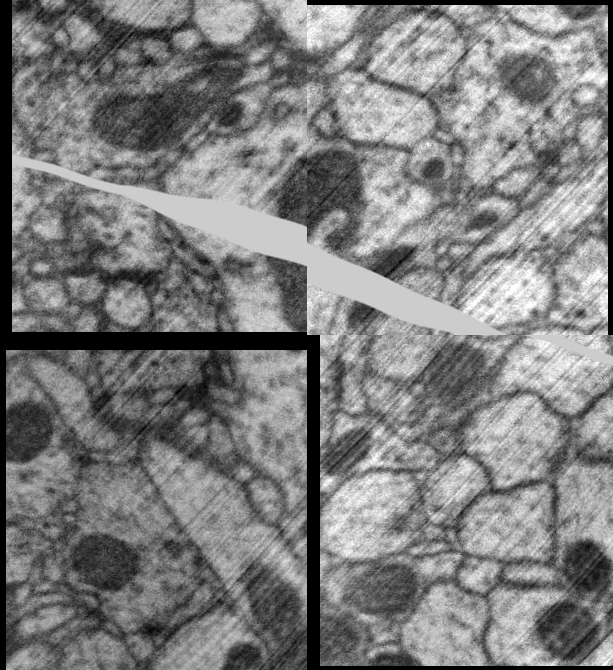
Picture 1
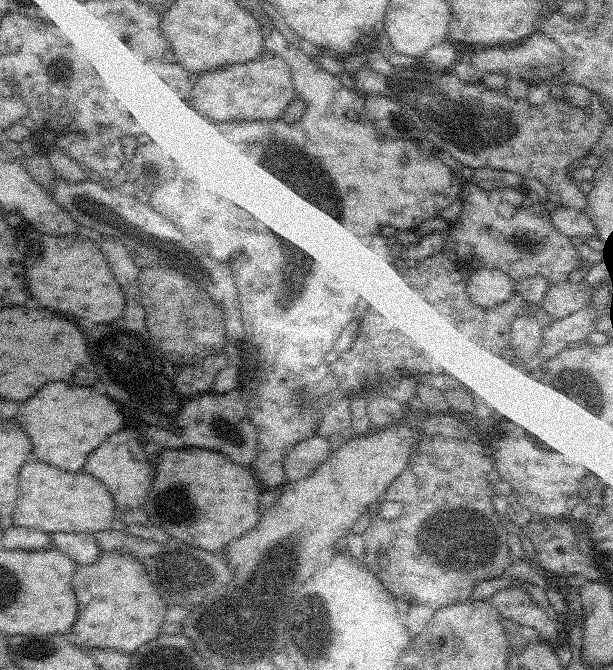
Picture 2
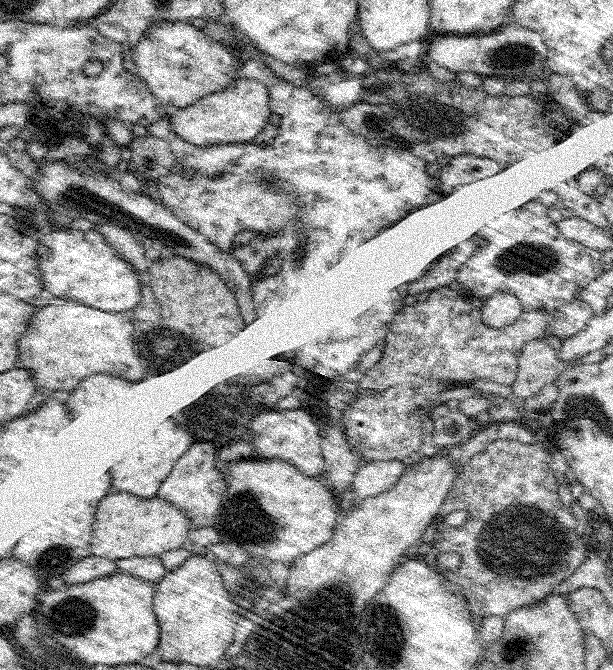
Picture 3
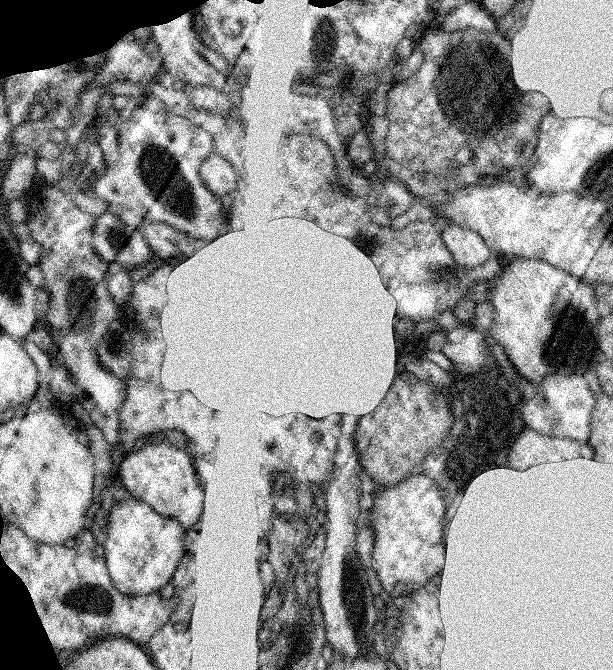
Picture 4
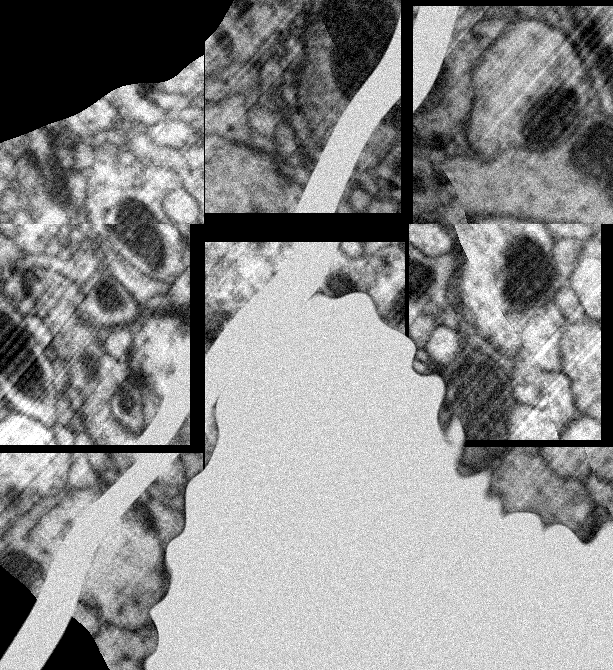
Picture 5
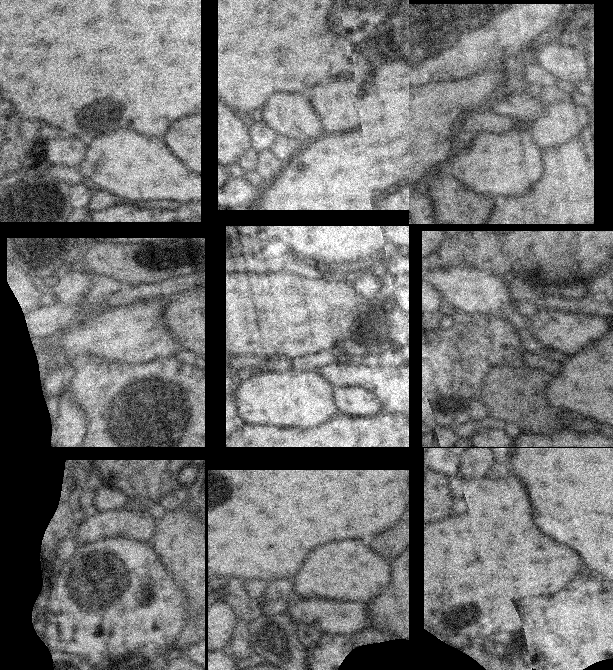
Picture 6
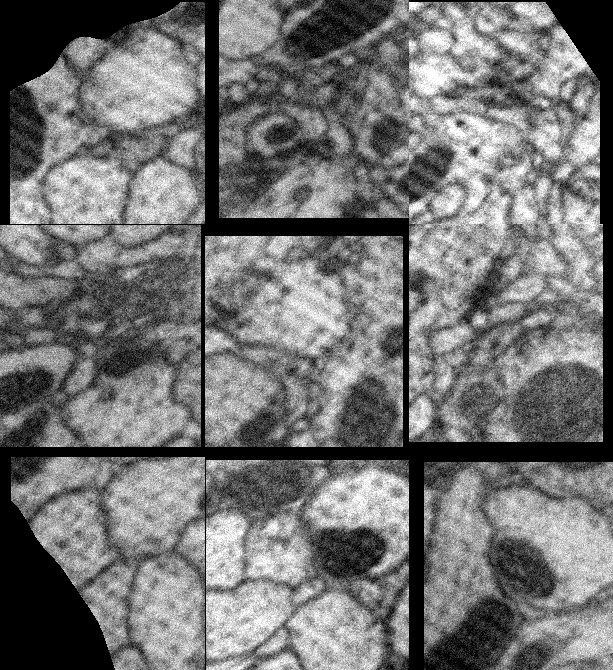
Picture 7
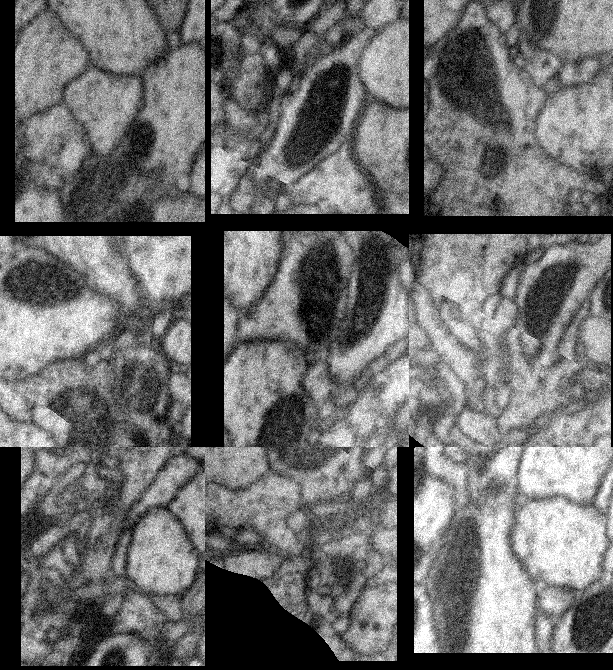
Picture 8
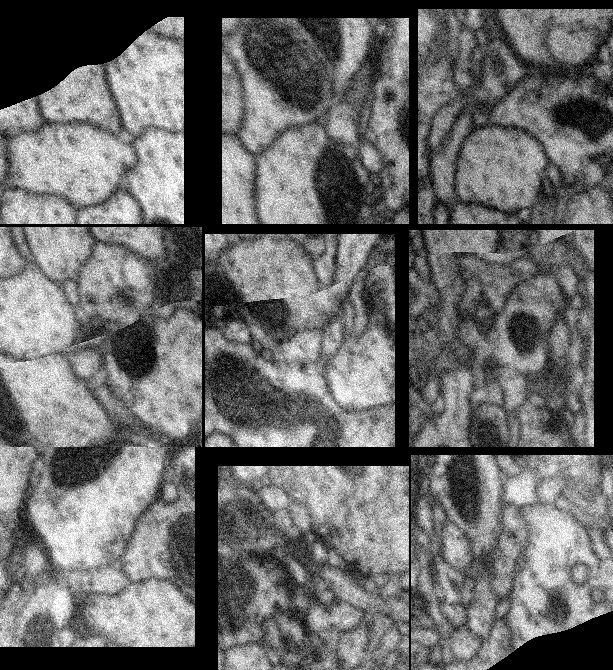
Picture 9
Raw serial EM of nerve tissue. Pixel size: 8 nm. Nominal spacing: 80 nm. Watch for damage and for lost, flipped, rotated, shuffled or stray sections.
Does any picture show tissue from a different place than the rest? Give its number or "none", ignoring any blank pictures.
6

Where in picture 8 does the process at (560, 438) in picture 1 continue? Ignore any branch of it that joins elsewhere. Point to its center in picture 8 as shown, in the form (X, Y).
(105, 104)

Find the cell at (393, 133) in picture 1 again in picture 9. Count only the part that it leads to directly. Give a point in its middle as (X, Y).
(461, 240)

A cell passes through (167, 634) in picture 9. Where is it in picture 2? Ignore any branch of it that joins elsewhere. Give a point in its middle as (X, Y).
(465, 653)

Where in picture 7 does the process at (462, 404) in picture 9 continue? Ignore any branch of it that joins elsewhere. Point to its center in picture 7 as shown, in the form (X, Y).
(459, 148)

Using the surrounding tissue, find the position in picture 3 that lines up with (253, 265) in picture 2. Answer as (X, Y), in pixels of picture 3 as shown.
(258, 248)

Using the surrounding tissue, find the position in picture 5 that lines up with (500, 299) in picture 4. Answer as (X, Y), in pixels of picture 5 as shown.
(473, 284)

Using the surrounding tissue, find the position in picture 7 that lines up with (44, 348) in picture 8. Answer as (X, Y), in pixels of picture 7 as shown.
(556, 513)

